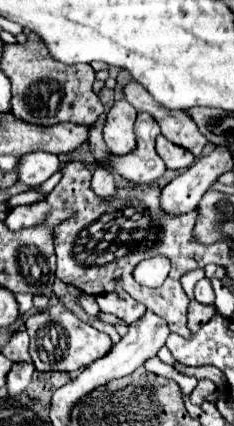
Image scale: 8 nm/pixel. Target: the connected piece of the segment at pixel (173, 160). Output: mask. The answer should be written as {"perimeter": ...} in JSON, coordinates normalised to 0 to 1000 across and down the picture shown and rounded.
{"perimeter":[[[697,315],[671,319],[671,347],[662,352],[697,371],[697,380],[714,385],[714,394],[731,394],[731,399],[765,399],[765,394],[816,390],[825,371],[833,371],[799,347],[731,338]]]}

